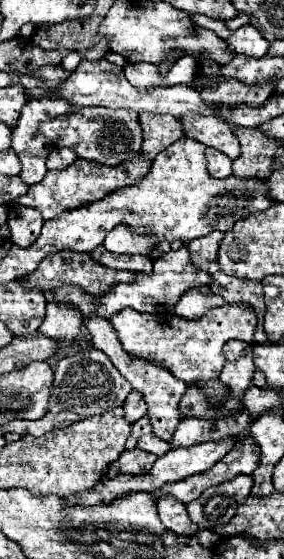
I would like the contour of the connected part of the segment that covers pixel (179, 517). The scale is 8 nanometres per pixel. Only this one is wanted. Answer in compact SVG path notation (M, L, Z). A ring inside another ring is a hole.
M167 495L167 497L159 499L157 509L159 509L159 517L161 517L163 525L169 531L175 531L177 535L195 535L199 531L199 527L195 527L195 523L189 519L187 507L183 503L179 503L175 497Z

